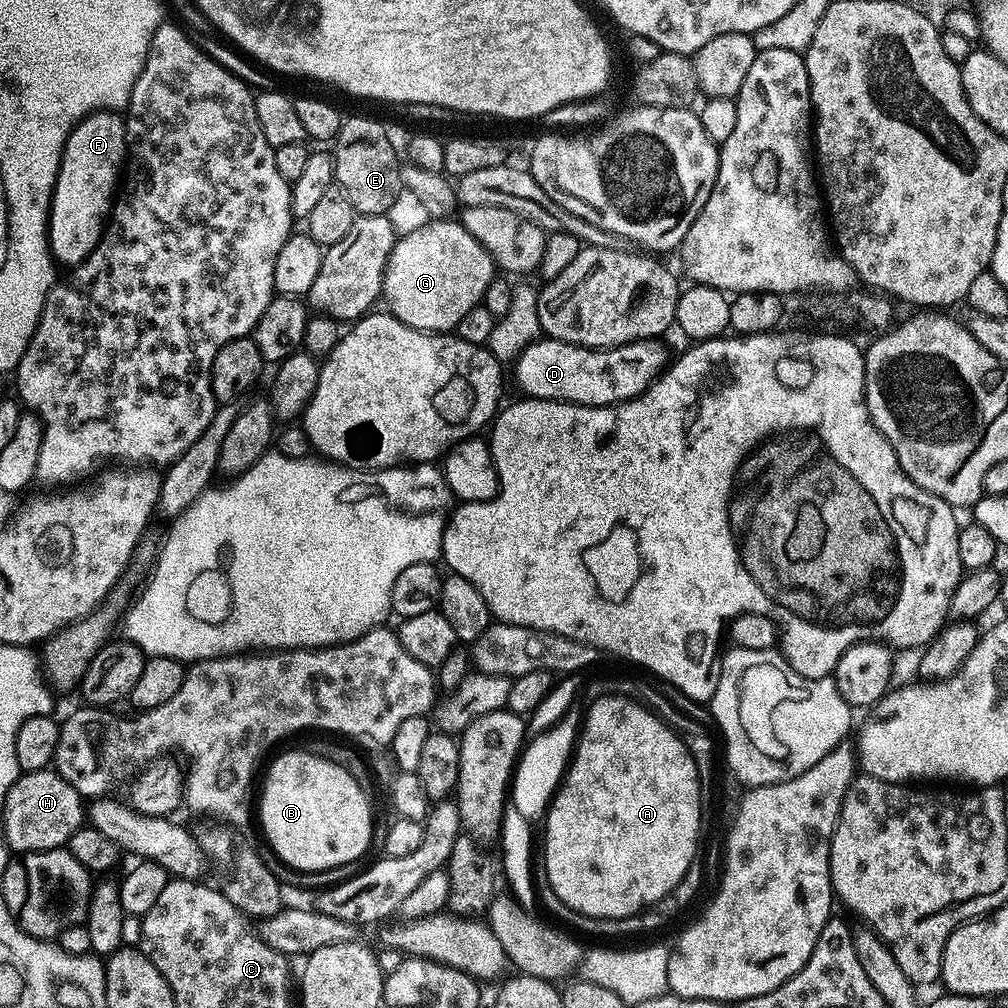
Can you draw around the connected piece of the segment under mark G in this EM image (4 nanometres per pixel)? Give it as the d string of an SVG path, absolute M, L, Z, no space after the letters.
M437 221L437 222L424 222L414 229L412 232L403 233L397 239L396 244L392 248L392 252L388 255L388 260L384 263L384 281L382 283L382 300L386 305L387 311L395 316L406 326L413 328L418 332L431 332L433 334L448 334L451 333L458 326L458 322L470 311L471 308L477 307L481 303L480 300L484 296L484 291L488 288L488 283L492 280L492 272L494 273L494 265L492 260L489 259L486 252L477 241L467 232L460 222L451 221Z

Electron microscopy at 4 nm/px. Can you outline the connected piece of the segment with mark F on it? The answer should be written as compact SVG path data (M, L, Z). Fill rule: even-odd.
M112 110L93 112L76 125L64 144L48 214L48 247L57 265L82 263L104 233L126 160L124 120L116 116Z

